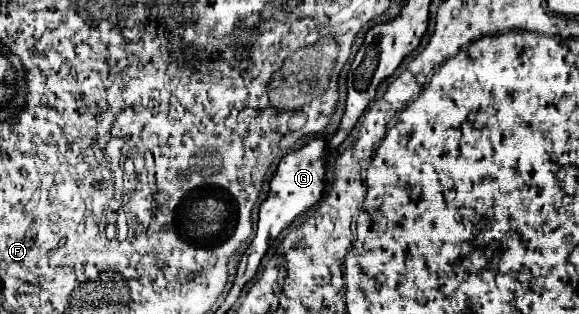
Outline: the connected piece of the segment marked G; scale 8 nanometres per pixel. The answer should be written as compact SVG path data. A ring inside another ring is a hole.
M312 138L308 144L304 144L300 150L286 154L280 164L278 170L270 182L270 192L268 198L262 202L260 206L260 218L258 218L258 230L256 230L256 238L252 240L252 244L246 248L238 272L236 272L236 280L232 284L232 290L228 294L228 298L238 298L240 290L244 288L244 284L248 280L254 278L254 274L258 272L260 260L266 254L268 246L272 244L272 240L276 240L276 236L290 226L290 222L300 216L302 212L306 212L310 206L314 206L324 190L324 182L326 182L326 158L328 158L328 142L324 138Z

